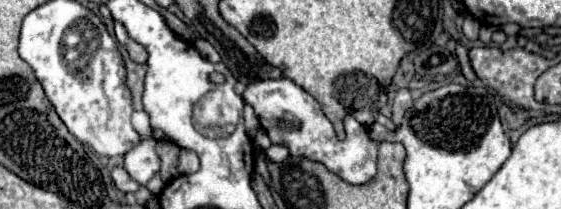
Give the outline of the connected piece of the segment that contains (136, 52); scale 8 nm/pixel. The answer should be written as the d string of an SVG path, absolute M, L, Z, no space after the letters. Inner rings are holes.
M115 22L115 34L117 34L117 40L127 48L127 52L129 52L129 56L131 56L133 62L137 62L137 64L145 64L145 62L147 62L147 52L145 52L145 48L127 36L123 24Z

